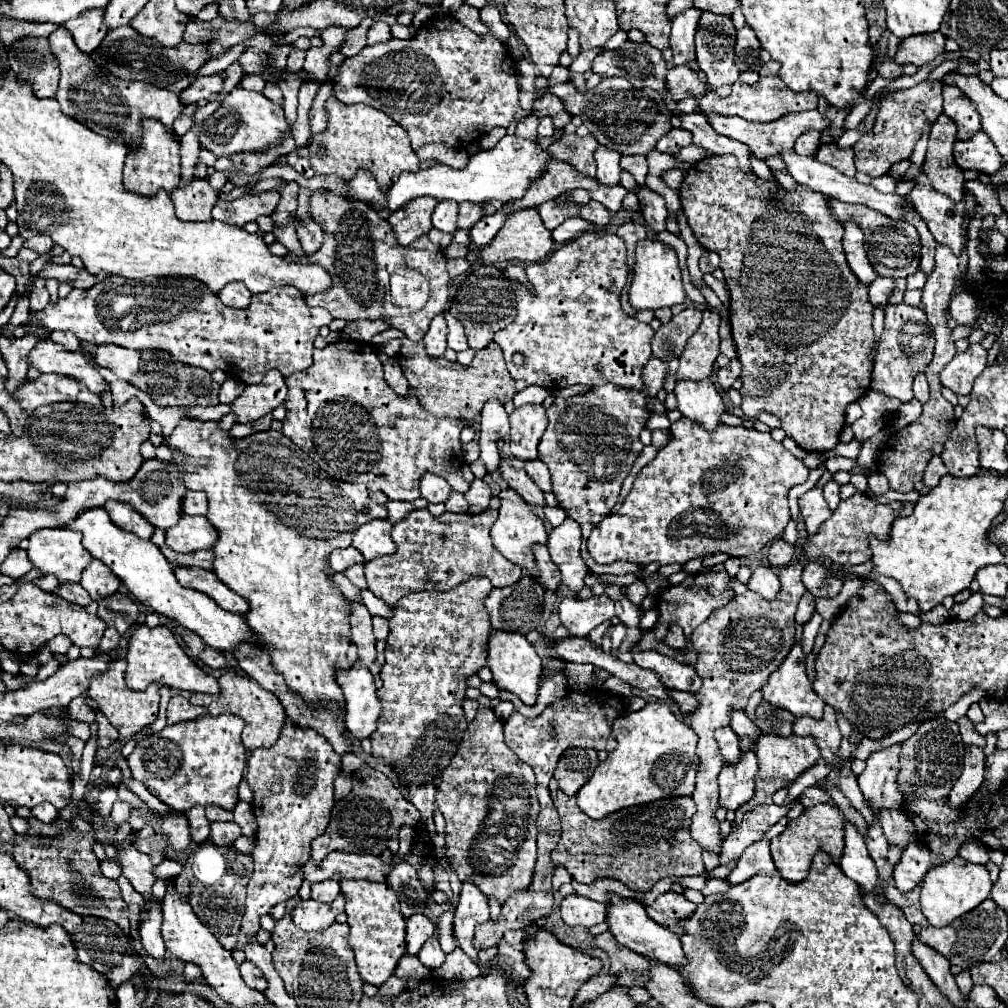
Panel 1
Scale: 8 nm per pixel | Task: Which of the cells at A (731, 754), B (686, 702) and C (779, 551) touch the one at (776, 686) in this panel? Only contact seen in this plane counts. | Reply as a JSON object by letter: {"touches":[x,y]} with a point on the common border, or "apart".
{"A":"apart","B":"apart","C":"apart"}

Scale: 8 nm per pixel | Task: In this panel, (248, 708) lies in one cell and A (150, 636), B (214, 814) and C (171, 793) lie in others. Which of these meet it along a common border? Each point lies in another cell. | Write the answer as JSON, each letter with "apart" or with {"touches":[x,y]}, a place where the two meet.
{"A":{"touches":[209,692]},"B":"apart","C":{"touches":[239,718]}}

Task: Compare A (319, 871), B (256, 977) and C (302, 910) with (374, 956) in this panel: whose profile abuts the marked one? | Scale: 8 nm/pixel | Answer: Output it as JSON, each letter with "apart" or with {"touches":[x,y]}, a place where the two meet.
{"A":{"touches":[362,879]},"B":"apart","C":{"touches":[345,899]}}

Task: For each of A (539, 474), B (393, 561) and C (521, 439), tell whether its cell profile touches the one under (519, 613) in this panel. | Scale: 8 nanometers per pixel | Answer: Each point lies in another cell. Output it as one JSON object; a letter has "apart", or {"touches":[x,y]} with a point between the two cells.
{"A":"apart","B":{"touches":[509,584]},"C":"apart"}

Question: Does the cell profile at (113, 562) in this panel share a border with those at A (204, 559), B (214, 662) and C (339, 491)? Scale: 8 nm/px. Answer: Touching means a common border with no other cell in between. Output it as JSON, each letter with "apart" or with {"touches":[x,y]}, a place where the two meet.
{"A":{"touches":[165,557]},"B":{"touches":[217,649]},"C":{"touches":[250,629]}}

